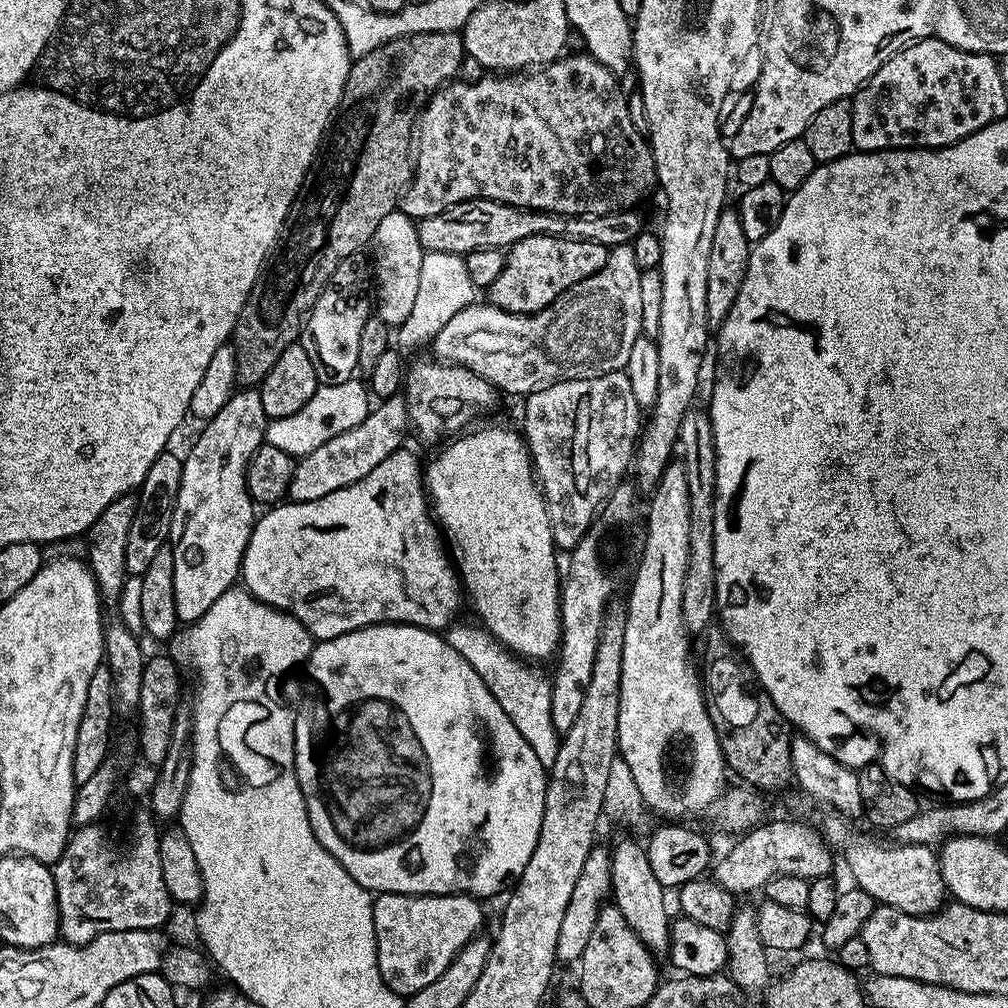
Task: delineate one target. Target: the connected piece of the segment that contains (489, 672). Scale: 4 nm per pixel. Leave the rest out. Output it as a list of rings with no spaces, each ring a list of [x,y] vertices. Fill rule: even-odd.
[[[454,622],[448,626],[444,634],[447,644],[453,646],[454,650],[474,667],[474,672],[506,712],[510,722],[514,723],[515,729],[526,742],[530,743],[531,750],[538,757],[538,762],[544,769],[550,770],[560,749],[561,739],[550,718],[552,685],[549,677],[536,669],[539,667],[530,665],[509,652],[499,640],[495,640],[487,632],[486,628],[476,624],[472,626],[460,623]]]

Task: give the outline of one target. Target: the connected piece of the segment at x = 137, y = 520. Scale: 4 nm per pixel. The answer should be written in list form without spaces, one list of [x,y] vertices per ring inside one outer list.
[[[165,450],[158,454],[158,458],[154,458],[150,470],[146,470],[146,478],[138,489],[134,522],[130,525],[130,535],[126,541],[126,570],[129,576],[144,576],[157,551],[163,544],[169,543],[174,502],[178,498],[178,486],[182,486],[183,469],[183,459],[179,455],[176,457],[172,450]]]

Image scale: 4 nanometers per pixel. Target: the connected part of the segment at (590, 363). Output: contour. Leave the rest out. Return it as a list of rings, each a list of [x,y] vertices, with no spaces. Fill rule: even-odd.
[[[632,244],[611,249],[606,266],[602,266],[598,274],[590,274],[590,278],[570,286],[570,290],[566,290],[553,304],[529,316],[507,312],[487,302],[473,302],[458,310],[458,314],[438,331],[430,343],[431,350],[436,351],[435,359],[461,364],[463,368],[469,368],[474,374],[486,378],[486,382],[490,382],[501,393],[509,392],[519,398],[526,398],[531,392],[563,380],[589,380],[624,370],[634,340],[642,335],[642,263],[634,249]]]

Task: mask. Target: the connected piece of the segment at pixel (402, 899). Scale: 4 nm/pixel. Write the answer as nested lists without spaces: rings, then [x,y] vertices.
[[[382,892],[373,899],[376,965],[384,984],[402,997],[426,990],[470,941],[481,935],[484,908],[474,896],[404,896]]]

